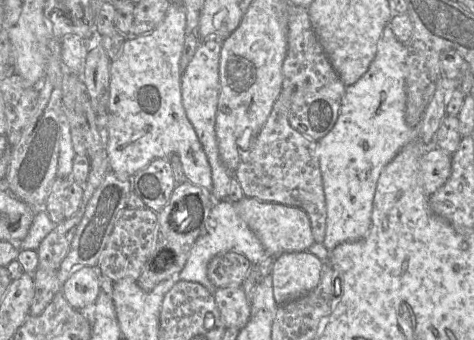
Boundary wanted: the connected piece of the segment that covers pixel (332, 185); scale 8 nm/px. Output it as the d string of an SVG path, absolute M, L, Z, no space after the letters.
M388 21L367 72L355 84L346 87L334 127L317 141L317 156L327 208L326 233L322 243L315 242L306 251L324 262L328 260L330 251L339 244L366 237L372 223L373 199L382 169L405 145L417 138L415 127L410 127L405 121L407 56L405 43L397 40Z

